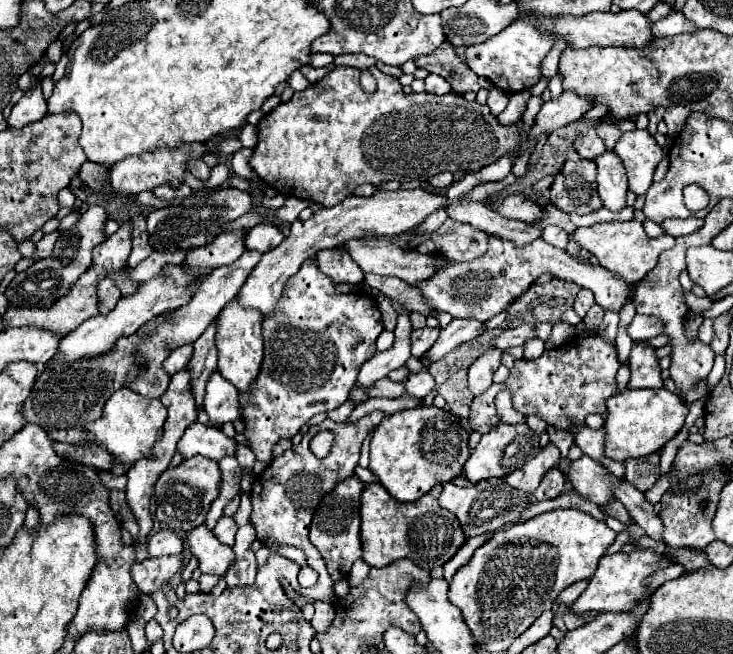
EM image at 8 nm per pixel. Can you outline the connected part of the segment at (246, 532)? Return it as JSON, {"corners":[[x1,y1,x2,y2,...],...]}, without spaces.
{"corners":[[245,524,237,532,237,540,233,546,233,552,237,556,235,564,229,568,225,580,227,586,239,586,247,588,255,582,255,572,257,572,257,562,255,554,251,550,251,542,255,540,255,528,251,524]]}

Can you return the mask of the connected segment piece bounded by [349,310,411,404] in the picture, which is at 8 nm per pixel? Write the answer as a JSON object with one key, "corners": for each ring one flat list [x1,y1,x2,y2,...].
{"corners":[[405,310,405,314,401,314,397,320,395,346,387,352,377,352,371,360,367,360,367,364,363,364,357,382,349,392,349,400,361,404,363,400,369,398,367,390,371,388,371,384,375,384,379,378,385,378,393,368,399,368,407,362,407,358,411,356,409,334,411,334,411,322,409,322,409,312]]}

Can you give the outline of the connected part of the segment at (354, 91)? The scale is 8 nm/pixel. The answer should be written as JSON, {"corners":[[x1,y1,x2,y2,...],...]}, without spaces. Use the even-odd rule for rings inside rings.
{"corners":[[337,66,317,84,295,92,289,102,265,114,257,124,259,142,249,160,255,174,285,196,331,206,351,196,353,188,363,182,375,186,391,178,425,182,447,170,477,172,501,156,521,152,519,126,501,126,485,104,467,102,463,94,455,92,443,96,429,92,405,94,397,78,383,74,375,66,369,72,377,80,373,94,361,90,361,72,357,68],[383,146,399,148,401,158,379,150]]}

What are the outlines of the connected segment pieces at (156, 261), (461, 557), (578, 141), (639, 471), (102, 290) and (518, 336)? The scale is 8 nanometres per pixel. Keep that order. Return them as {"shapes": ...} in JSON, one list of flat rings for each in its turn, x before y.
{"shapes":[[[179,250,179,252,171,252,171,254,163,254,163,252,153,252,149,258,145,258,141,264,137,264,135,268,127,270,129,278,145,282,151,280,165,264,181,264,185,260,187,252]],[[491,534,489,536,477,536,477,538,469,538,461,548,459,548,459,552,443,566,443,578,447,580,447,582,451,582,451,578,453,578,453,574,461,568,461,566,465,566,465,562,473,556,473,552,487,540,487,538,491,538]],[[589,128,585,134,579,134,575,138,575,152,587,160,593,160,595,156,605,152,605,144,603,140,599,140,595,128]],[[649,454,625,460,625,478,631,480,639,492,647,492,659,478,659,456]],[[107,278,99,284,99,312,101,314,111,312,115,308,115,304,119,302,119,298,121,298,121,292,113,278]],[[523,324,523,326,517,326,517,328,503,330,501,334,497,334,497,336,491,340,491,344,493,344,493,348,507,350,507,348,511,348,511,346,523,346,525,340,529,340,529,338,535,338,533,326]]]}

